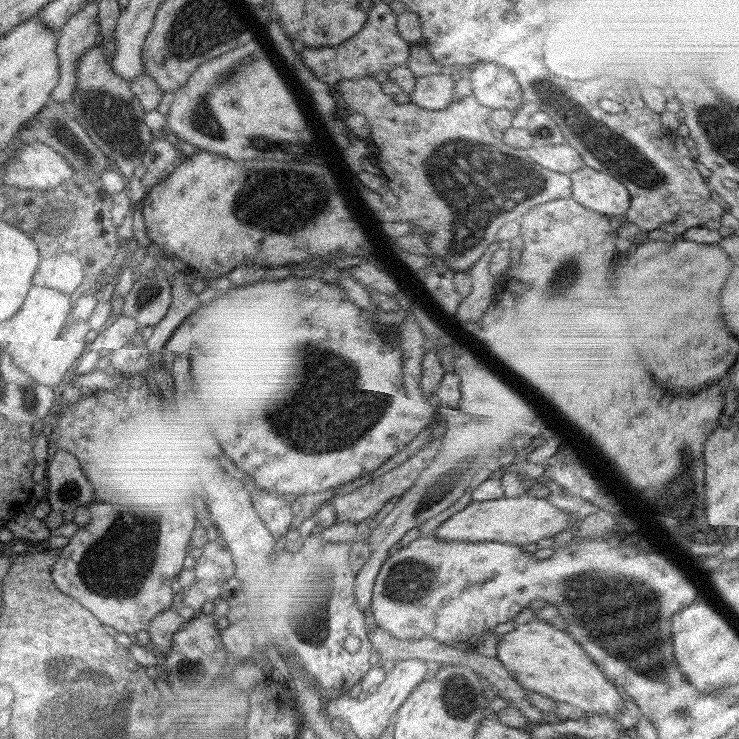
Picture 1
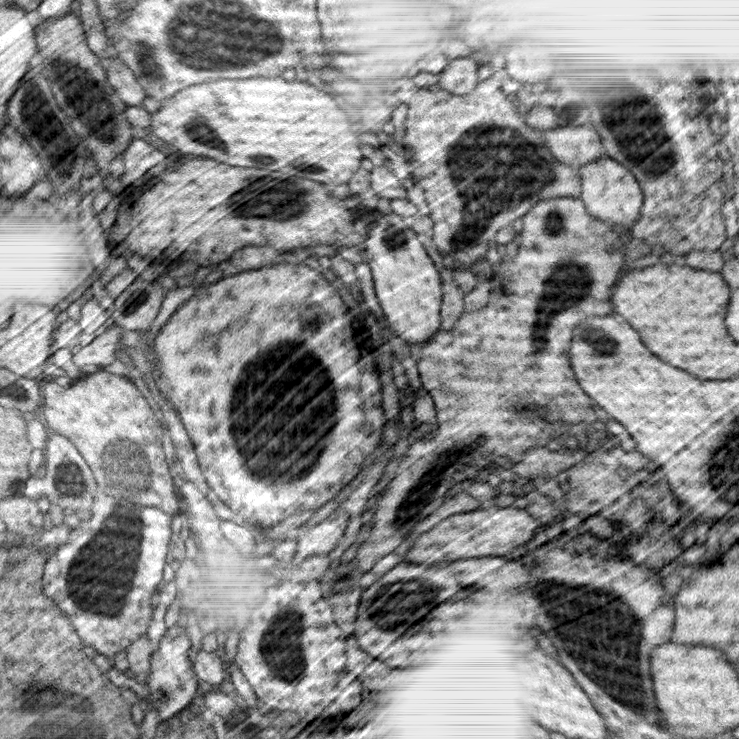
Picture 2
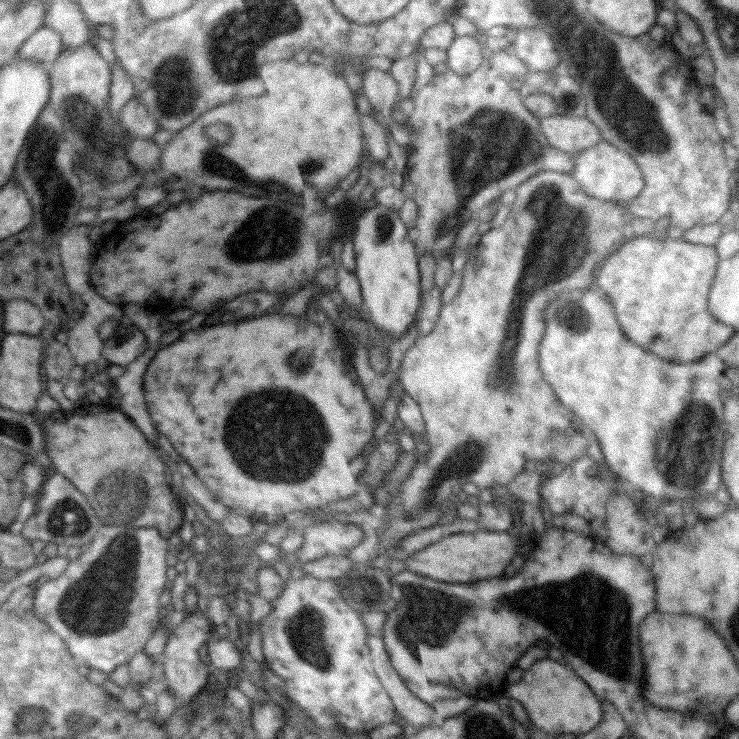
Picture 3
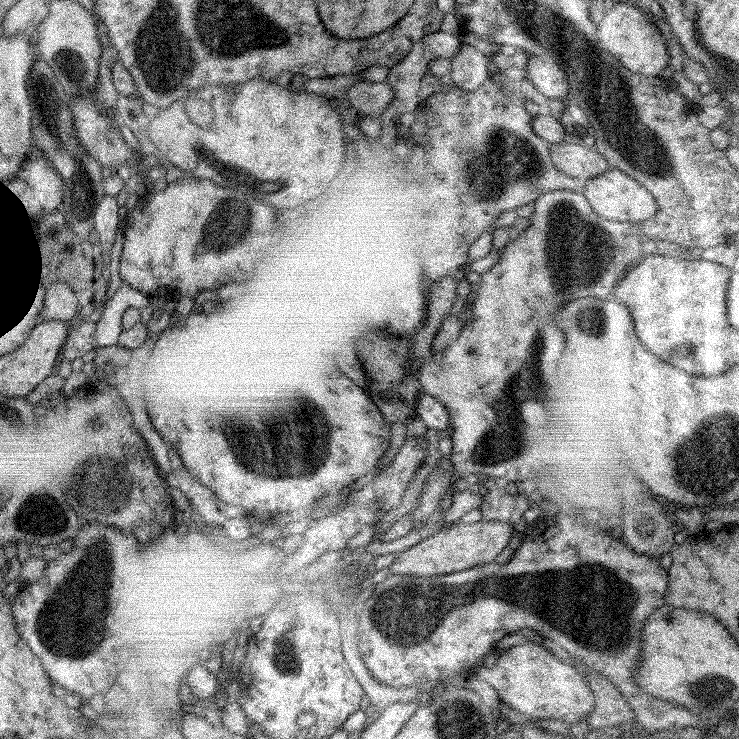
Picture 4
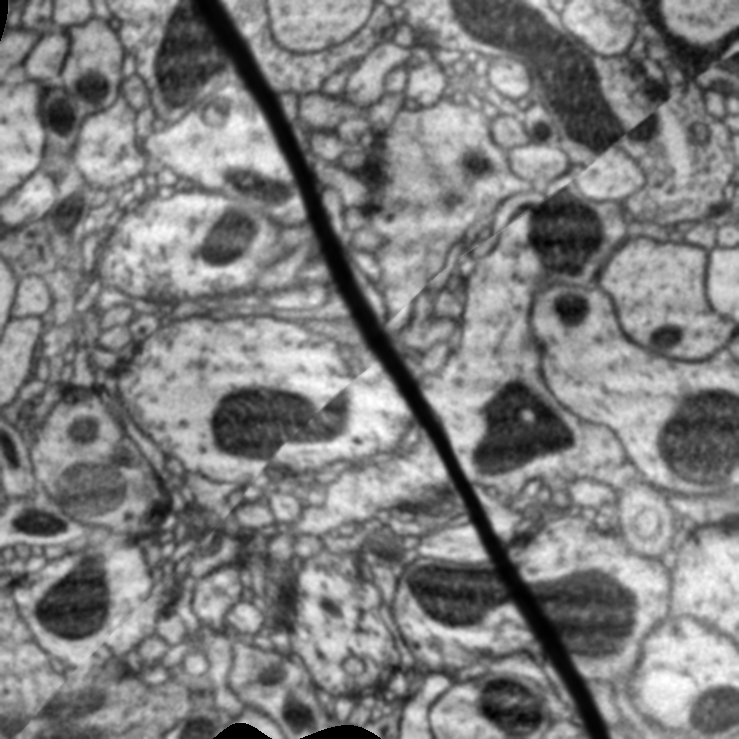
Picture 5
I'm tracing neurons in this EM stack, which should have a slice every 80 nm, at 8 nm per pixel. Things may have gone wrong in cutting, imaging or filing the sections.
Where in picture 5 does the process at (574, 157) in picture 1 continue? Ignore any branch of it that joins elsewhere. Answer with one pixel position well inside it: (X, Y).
(536, 164)

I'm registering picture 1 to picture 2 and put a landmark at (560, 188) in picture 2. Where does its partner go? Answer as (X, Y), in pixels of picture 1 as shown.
(551, 191)

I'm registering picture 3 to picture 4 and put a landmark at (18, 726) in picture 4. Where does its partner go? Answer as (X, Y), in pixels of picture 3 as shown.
(39, 705)

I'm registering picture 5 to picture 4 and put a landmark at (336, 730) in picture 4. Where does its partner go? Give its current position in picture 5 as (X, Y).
(380, 683)

